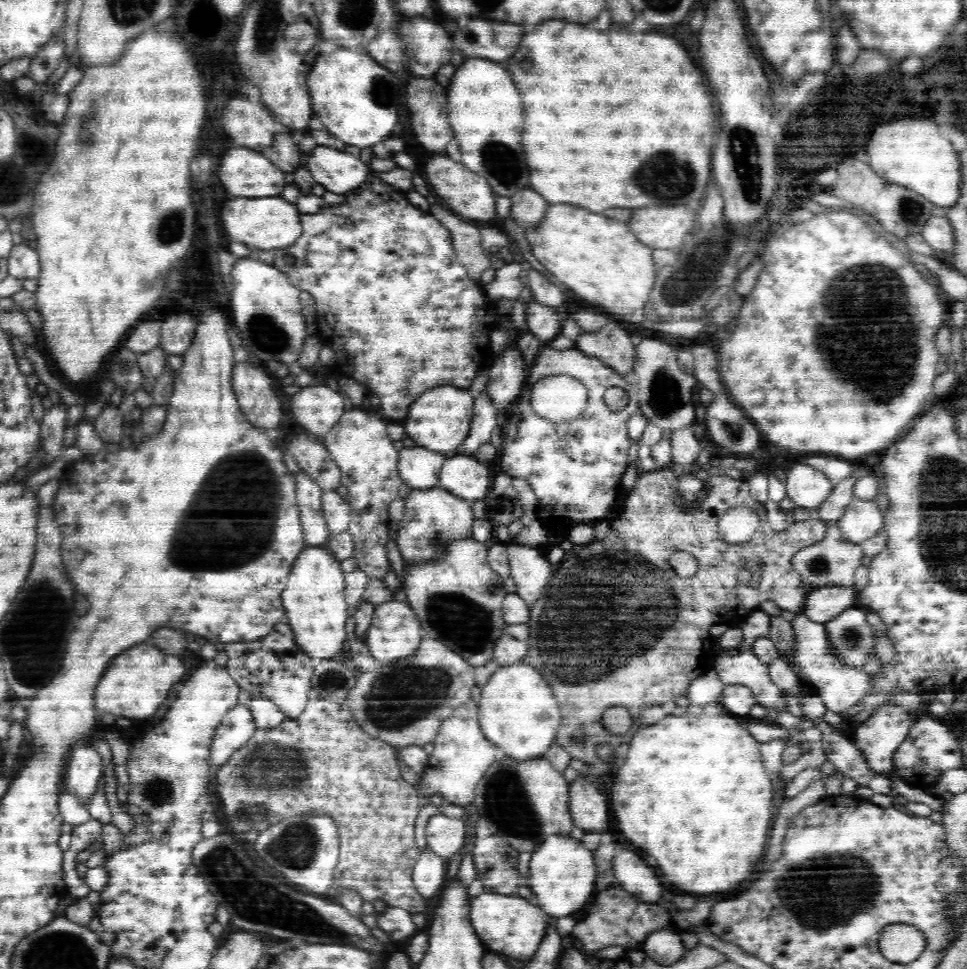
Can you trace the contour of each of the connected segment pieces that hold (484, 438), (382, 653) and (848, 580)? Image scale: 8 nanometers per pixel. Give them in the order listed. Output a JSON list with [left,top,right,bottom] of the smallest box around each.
[[446,392,496,458],[364,599,422,665],[791,524,864,590]]

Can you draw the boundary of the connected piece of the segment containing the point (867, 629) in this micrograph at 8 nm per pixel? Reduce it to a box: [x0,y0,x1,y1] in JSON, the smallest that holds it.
[824,607,874,667]

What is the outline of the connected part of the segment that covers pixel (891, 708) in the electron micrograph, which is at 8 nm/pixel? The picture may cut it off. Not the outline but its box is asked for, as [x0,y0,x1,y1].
[852,703,916,774]

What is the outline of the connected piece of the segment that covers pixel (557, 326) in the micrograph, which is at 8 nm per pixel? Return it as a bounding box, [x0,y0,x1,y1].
[525,300,564,342]

